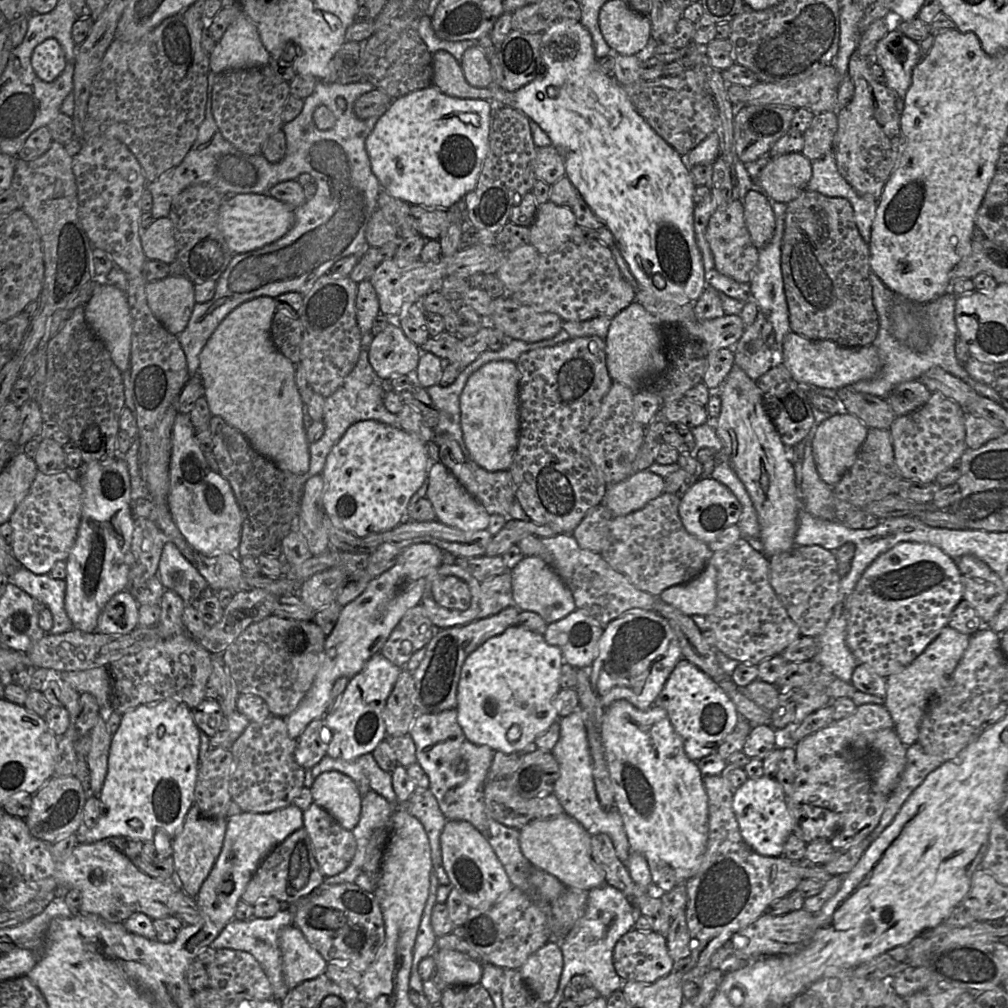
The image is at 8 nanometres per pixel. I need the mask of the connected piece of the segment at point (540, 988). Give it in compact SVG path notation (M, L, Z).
M549 940L531 954L519 969L530 991L548 1004L556 994L563 968L563 956L559 941Z

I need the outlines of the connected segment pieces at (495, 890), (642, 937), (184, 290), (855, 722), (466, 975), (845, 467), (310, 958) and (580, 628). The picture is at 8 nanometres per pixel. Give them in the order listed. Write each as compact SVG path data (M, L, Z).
M447 820L440 835L440 846L443 867L450 884L461 893L471 909L490 908L513 887L492 847L471 823L462 820Z
M631 929L616 943L613 964L624 982L653 983L672 971L674 961L664 935Z
M187 276L168 277L146 284L148 306L155 317L173 335L188 324L194 305L194 283Z
M868 703L857 706L850 716L833 721L796 744L796 779L786 802L792 818L792 831L798 838L806 843L828 842L836 850L857 844L871 834L880 821L889 796L876 791L873 785L877 763L873 761L866 734L888 728L894 728L894 722L886 706Z
M435 949L435 971L446 986L470 986L480 982L482 964L466 954L449 949Z
M838 413L823 421L812 442L814 459L821 479L830 486L837 485L854 464L868 435L869 428L850 413Z
M294 925L281 930L279 947L282 955L284 982L289 990L325 972L327 962L307 942L302 931Z
M576 608L564 618L548 624L543 636L549 645L561 649L563 663L581 669L591 666L596 659L603 630L593 617Z

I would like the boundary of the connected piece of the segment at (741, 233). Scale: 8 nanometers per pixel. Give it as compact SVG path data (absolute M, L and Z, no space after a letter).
M734 199L727 206L717 208L706 229L706 239L710 245L715 268L725 276L739 283L749 283L758 262L759 249L753 244L744 218L742 200Z

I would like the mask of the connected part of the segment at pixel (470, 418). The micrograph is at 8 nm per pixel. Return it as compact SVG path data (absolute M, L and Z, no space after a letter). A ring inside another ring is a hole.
M509 360L491 361L467 380L460 396L463 440L470 458L489 472L508 470L518 445L520 373Z

